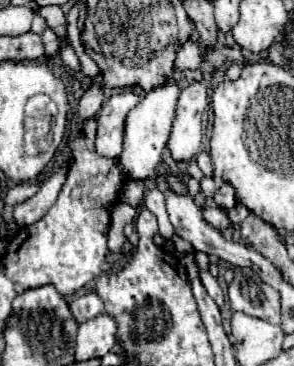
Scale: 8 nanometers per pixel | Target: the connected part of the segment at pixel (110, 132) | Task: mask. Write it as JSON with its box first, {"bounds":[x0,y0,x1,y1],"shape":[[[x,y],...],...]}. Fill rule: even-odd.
{"bounds":[97,90,139,158],"shape":[[[131,90],[113,94],[101,108],[101,114],[97,118],[97,154],[115,158],[123,150],[123,138],[125,138],[125,116],[137,106],[139,96]]]}

